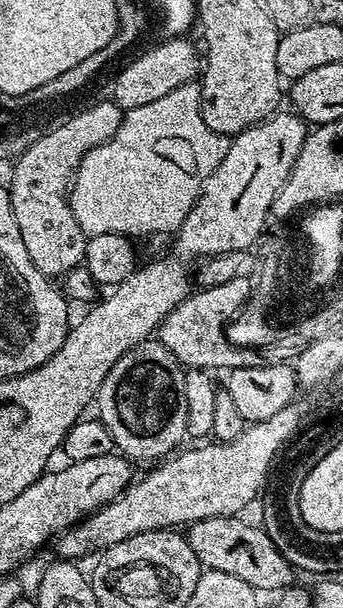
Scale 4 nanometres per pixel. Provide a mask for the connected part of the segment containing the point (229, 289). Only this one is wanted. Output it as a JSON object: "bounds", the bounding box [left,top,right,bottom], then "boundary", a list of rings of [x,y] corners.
{"bounds":[157,276,271,372],"boundary":[[[237,276],[233,280],[223,282],[223,284],[208,286],[200,289],[201,292],[194,291],[190,296],[179,304],[167,316],[157,331],[157,338],[161,344],[167,346],[169,352],[175,354],[176,358],[185,368],[202,368],[208,372],[215,370],[230,371],[234,368],[258,369],[259,366],[267,366],[271,362],[268,351],[253,348],[240,348],[229,342],[223,333],[229,322],[240,313],[245,307],[248,296],[251,293],[249,280],[246,276]]]}

